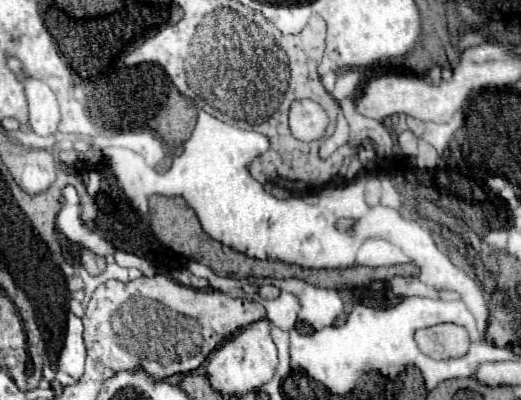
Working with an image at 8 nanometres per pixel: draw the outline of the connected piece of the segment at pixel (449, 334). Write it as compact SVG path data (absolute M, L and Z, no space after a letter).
M442 323L418 331L416 343L420 351L432 359L450 359L450 357L464 357L468 353L470 337L468 331L460 325Z

